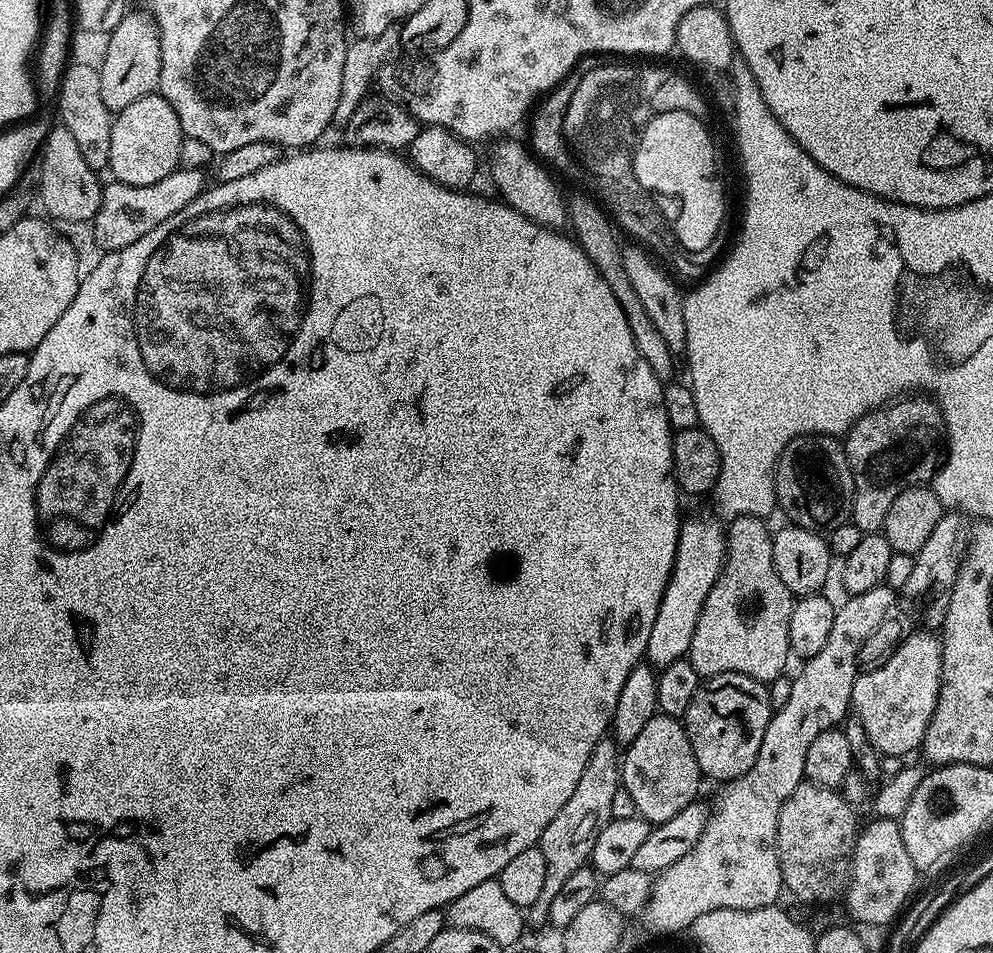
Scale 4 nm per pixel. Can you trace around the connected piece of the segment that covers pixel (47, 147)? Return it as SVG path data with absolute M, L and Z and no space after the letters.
M62 126L53 127L42 145L42 159L39 164L40 200L49 212L47 215L53 221L69 220L72 224L80 224L83 220L84 223L92 221L98 214L104 189L102 180L96 177L99 176L97 169L87 165L86 158L82 158L78 151L78 142L74 142L74 134L70 134L70 130Z

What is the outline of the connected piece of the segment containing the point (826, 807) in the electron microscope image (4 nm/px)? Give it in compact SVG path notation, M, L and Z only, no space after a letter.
M802 783L796 787L794 794L790 794L790 798L786 798L778 814L776 849L787 895L789 892L804 904L828 904L843 897L852 871L852 851L858 835L858 823L852 812L855 812L853 805L844 801L837 789L823 788L817 784Z

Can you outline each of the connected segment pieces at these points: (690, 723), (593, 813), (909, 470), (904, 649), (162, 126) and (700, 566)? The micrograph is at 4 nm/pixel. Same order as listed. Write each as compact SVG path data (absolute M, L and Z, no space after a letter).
M723 672L717 676L707 677L694 694L694 702L682 717L686 734L690 738L690 746L694 750L694 758L698 758L698 766L705 777L719 782L737 780L750 766L754 766L754 758L758 758L758 750L762 746L762 738L766 734L766 726L772 720L772 699L768 696L769 685L763 680L755 680L741 672Z
M615 739L600 740L598 746L594 746L594 754L590 754L590 762L586 762L586 770L582 770L582 778L578 778L574 794L570 794L566 806L554 814L554 822L546 826L538 845L542 850L542 858L546 858L546 882L542 886L542 894L538 894L538 902L526 909L529 925L548 924L548 911L552 908L552 899L558 895L558 890L562 890L562 886L574 875L574 870L589 863L589 841L612 819L610 802L614 799L614 793L622 787L621 763L622 752Z
M908 394L903 398L897 398L882 408L876 408L872 412L866 413L862 418L858 418L853 422L851 428L848 429L846 435L843 437L842 443L844 445L844 453L848 459L848 465L852 471L852 498L850 501L850 516L851 523L858 526L858 530L862 533L880 532L884 527L884 519L886 518L886 510L890 510L890 505L894 503L894 498L898 498L898 494L902 494L902 490L907 488L915 488L917 486L924 486L935 477L941 463L942 463L942 433L945 431L944 417L940 414L940 407L936 401L924 394Z
M912 631L884 665L869 672L860 672L854 682L851 711L855 719L862 722L877 753L885 757L904 756L923 745L928 723L938 702L942 674L940 636L923 631Z
M153 94L138 98L138 102L130 102L126 110L115 113L110 134L108 168L121 184L150 186L180 167L184 138L178 114L174 114L174 106L170 106L164 96Z
M692 516L680 525L674 566L658 606L658 618L654 618L654 626L650 630L646 653L647 663L657 670L687 657L690 642L694 642L694 626L698 626L698 614L702 614L702 606L706 606L706 594L710 594L710 590L714 590L714 582L718 582L718 574L724 565L726 528L723 523L719 524L719 519L716 520Z

